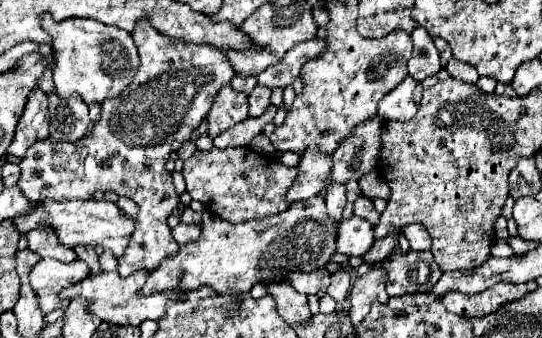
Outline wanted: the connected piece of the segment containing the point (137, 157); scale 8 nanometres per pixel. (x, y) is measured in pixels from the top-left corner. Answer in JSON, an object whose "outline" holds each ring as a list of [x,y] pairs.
{"outline":[[[150,18],[138,20],[136,28],[132,30],[132,38],[140,54],[140,66],[132,84],[126,86],[118,96],[106,98],[102,102],[100,120],[94,122],[94,128],[82,140],[56,142],[54,138],[46,138],[32,144],[20,162],[22,176],[18,180],[18,188],[22,190],[22,194],[34,202],[90,200],[92,194],[98,190],[112,190],[118,196],[134,200],[140,208],[136,216],[136,230],[126,248],[126,256],[122,256],[122,260],[118,262],[118,272],[124,278],[138,270],[154,270],[162,262],[162,258],[178,250],[178,242],[174,240],[166,218],[174,208],[178,208],[180,196],[176,194],[170,172],[166,172],[164,164],[174,150],[178,150],[186,140],[190,140],[192,132],[208,116],[214,96],[220,92],[222,86],[230,84],[234,76],[234,70],[230,70],[230,64],[226,62],[224,52],[220,48],[214,48],[212,44],[188,44],[184,40],[174,40],[158,32],[150,24]]]}

